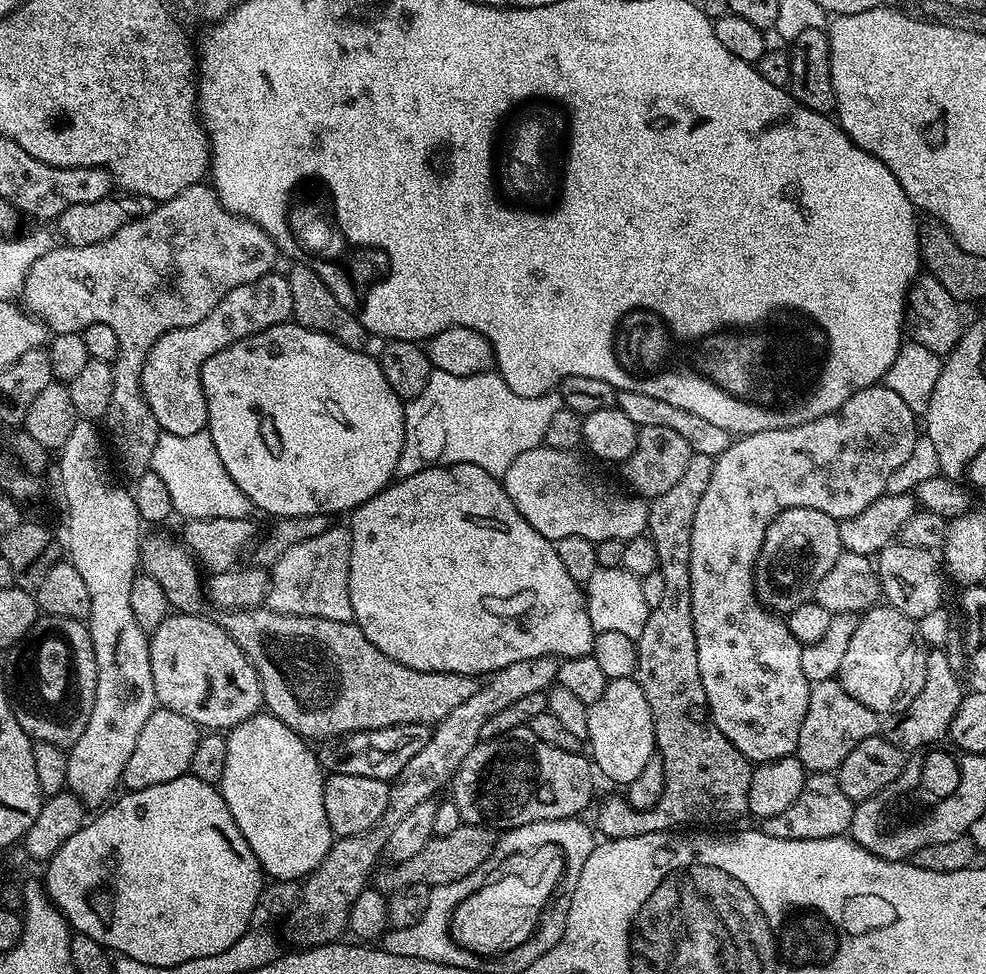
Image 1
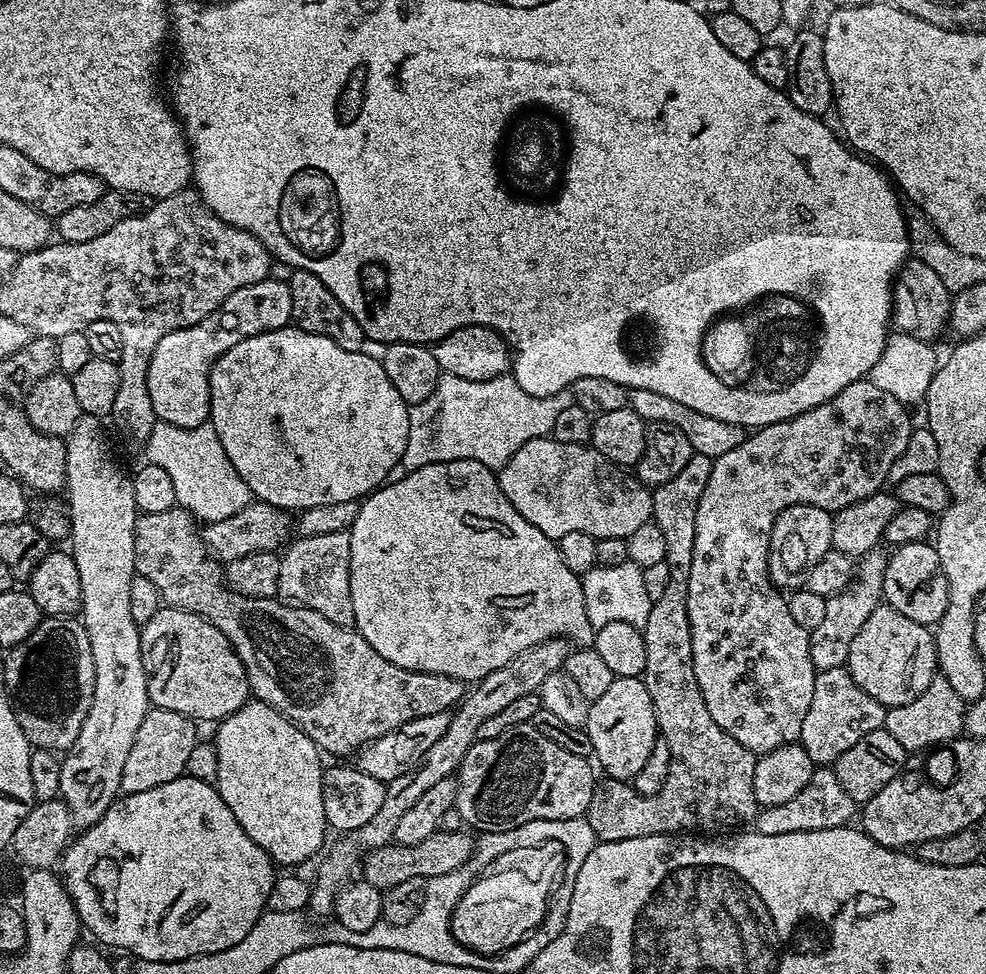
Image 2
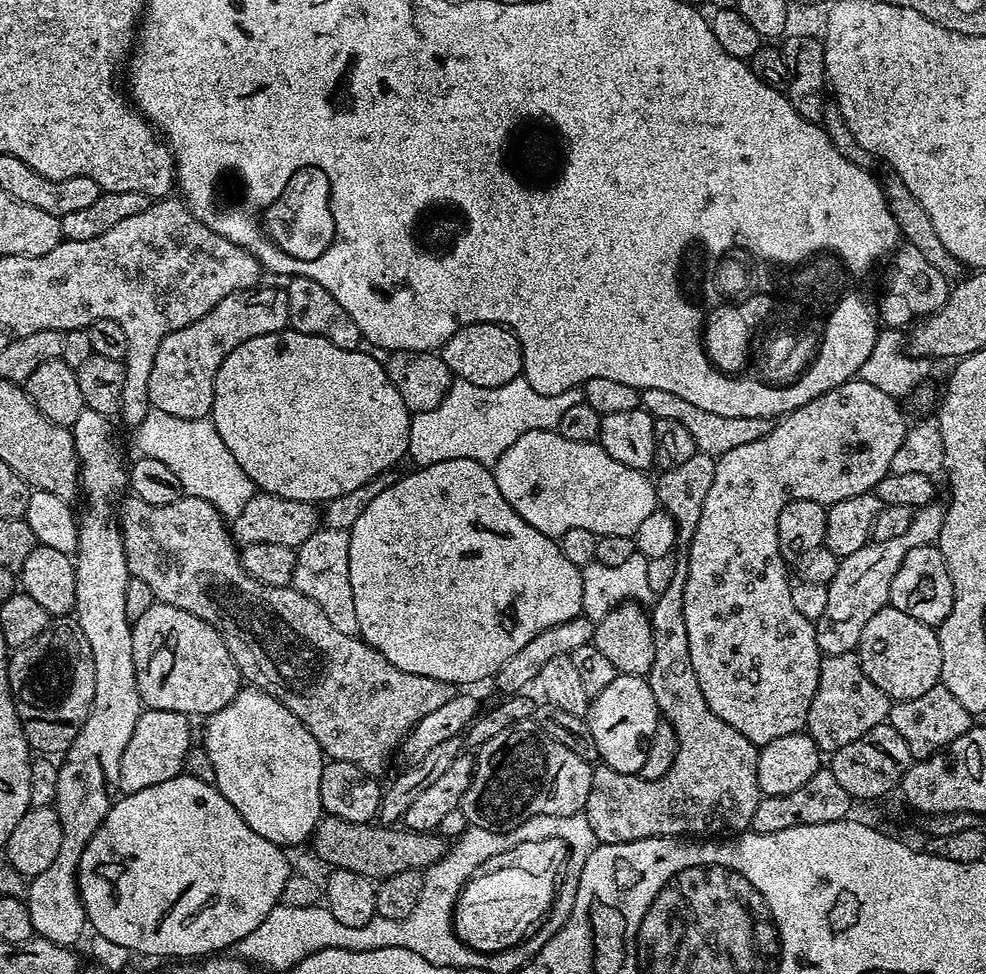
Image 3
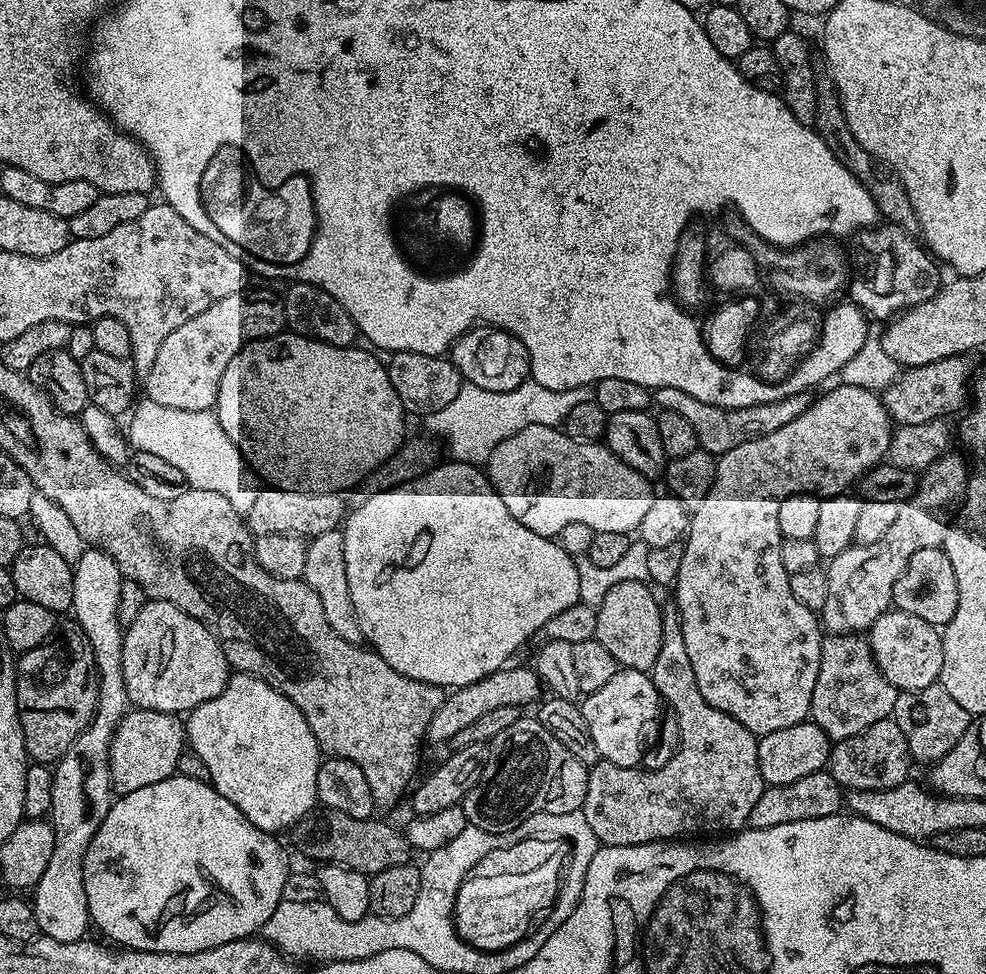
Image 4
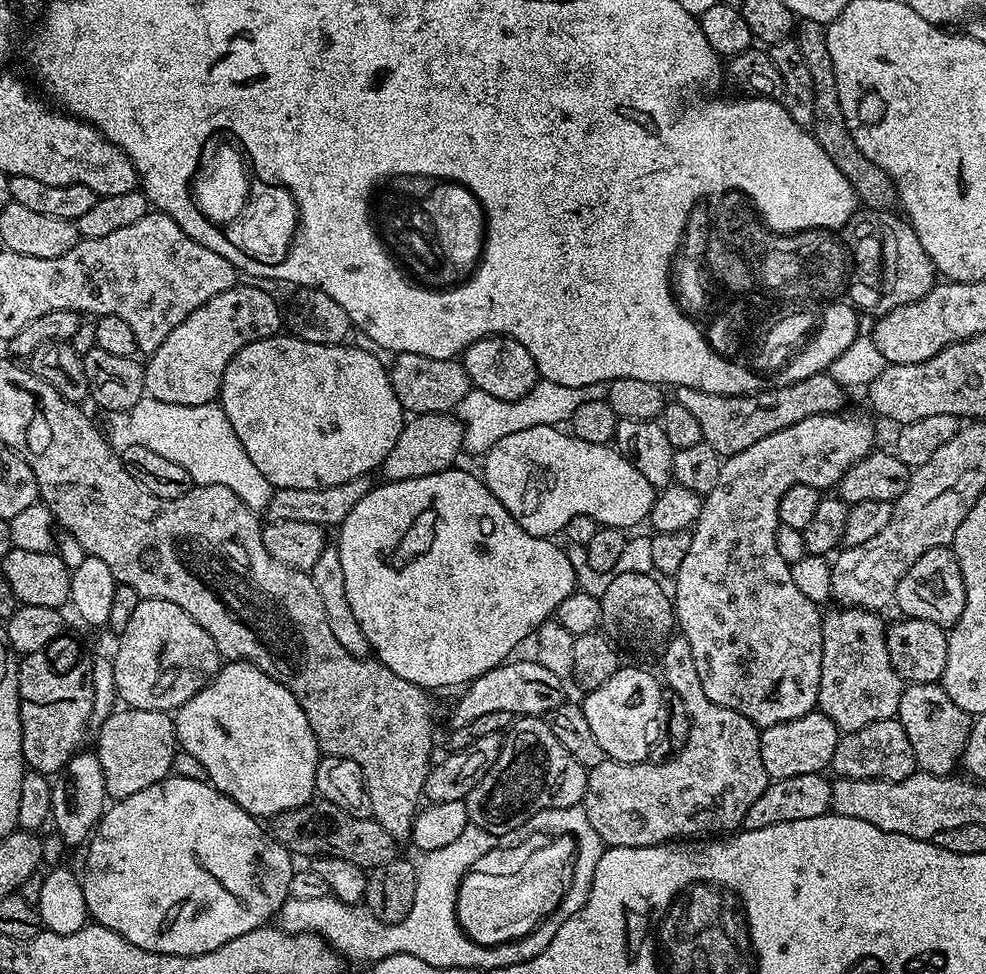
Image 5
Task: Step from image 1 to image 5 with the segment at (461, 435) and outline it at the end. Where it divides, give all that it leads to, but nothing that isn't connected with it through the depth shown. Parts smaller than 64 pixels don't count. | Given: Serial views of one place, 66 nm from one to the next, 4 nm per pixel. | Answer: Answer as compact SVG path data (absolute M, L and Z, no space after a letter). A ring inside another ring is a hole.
M540 378L526 394L517 400L494 398L494 394L486 394L486 390L473 388L462 398L462 402L455 408L455 415L464 427L464 448L467 451L483 454L497 444L506 434L518 434L518 430L530 430L530 426L563 425L571 421L574 410L582 406L582 402L594 402L605 399L606 388L602 384L590 386L558 386L558 382Z

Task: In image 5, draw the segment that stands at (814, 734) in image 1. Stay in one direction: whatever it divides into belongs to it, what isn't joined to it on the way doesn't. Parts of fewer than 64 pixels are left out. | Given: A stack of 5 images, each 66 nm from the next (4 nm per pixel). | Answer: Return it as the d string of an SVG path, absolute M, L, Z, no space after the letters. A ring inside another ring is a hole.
M836 606L833 609L833 612L825 611L822 616L822 682L816 699L819 711L824 712L841 733L862 730L862 726L870 726L870 722L893 719L902 702L906 682L898 670L894 670L888 653L886 620L880 617L883 615L879 611L870 608Z

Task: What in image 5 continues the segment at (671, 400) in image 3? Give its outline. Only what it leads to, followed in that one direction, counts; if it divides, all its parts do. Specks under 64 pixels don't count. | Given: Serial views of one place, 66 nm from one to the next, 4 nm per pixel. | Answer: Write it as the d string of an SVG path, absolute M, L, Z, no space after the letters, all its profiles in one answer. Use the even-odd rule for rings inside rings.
M827 374L764 388L761 392L751 392L745 396L723 396L679 387L675 393L675 403L686 406L686 410L694 414L698 426L702 426L703 443L709 444L722 458L738 454L738 450L746 450L746 446L754 446L754 442L762 442L762 438L770 438L770 434L786 430L786 426L794 426L794 422L802 422L802 418L823 412L839 412L845 407L845 393Z

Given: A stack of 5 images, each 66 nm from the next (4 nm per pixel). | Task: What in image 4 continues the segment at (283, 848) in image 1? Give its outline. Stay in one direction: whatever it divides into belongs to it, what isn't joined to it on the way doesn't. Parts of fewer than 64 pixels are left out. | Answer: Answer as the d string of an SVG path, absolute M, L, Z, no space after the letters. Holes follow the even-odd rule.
M229 675L228 685L222 690L222 694L218 694L218 698L212 698L210 702L202 702L202 706L193 708L191 712L187 713L186 744L190 751L202 758L203 763L207 765L207 769L210 770L210 783L213 788L218 790L218 794L222 794L222 798L234 802L234 806L238 806L238 810L242 810L242 814L246 814L246 818L250 822L254 822L254 826L258 826L263 832L280 834L283 828L284 831L290 830L303 816L308 815L317 807L316 787L318 786L318 770L322 763L322 753L318 742L314 738L306 718L302 718L302 710L298 710L298 706L294 706L294 702L290 702L290 698L278 694L278 690L274 690L274 686L262 682L257 676Z

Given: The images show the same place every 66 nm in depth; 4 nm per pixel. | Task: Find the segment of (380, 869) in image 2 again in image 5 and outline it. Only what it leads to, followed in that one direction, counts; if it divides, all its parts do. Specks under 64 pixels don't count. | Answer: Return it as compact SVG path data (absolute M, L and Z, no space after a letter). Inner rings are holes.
M313 798L294 810L286 810L282 814L271 817L270 832L276 837L277 842L283 844L289 852L297 857L346 858L365 870L382 866L386 862L397 859L398 856L397 840L390 834L386 834L386 830L382 830L382 826L377 820L354 818L350 814L346 814L346 810L338 810L338 806L334 806L329 800L319 798Z

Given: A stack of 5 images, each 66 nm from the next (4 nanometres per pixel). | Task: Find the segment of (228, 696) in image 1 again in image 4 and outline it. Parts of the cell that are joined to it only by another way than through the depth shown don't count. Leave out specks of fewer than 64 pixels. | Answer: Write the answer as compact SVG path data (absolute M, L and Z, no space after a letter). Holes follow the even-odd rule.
M149 599L148 604L142 606L138 618L134 618L134 622L124 629L122 676L126 682L129 705L155 712L187 714L193 708L202 706L202 702L218 698L228 685L229 675L230 665L216 635L205 624L190 618L190 614L178 610L178 606L170 602Z

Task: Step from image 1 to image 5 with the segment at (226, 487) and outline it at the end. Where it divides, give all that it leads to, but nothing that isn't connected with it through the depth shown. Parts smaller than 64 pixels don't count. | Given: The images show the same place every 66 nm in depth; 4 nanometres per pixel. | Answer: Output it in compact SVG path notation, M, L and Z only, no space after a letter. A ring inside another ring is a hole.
M146 394L126 413L126 420L131 443L146 446L146 450L170 458L170 462L178 462L190 474L193 485L226 486L246 502L250 511L260 514L267 509L273 486L266 474L250 462L250 454L242 450L242 442L238 442L238 434L234 434L234 426L230 426L230 418L226 418L219 403L178 406L158 402L158 398Z

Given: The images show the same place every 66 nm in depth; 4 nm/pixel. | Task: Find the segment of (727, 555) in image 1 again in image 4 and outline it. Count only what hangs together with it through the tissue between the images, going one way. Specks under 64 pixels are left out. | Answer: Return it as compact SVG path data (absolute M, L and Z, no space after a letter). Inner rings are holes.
M837 383L836 388L829 390L825 396L820 396L811 401L805 412L798 414L794 422L786 422L774 434L766 434L762 438L754 438L742 442L742 446L734 446L734 450L722 453L716 461L716 477L710 486L710 490L695 505L691 513L686 539L683 541L684 553L682 554L682 566L678 569L678 578L674 585L676 597L674 603L680 611L680 625L682 626L682 638L686 638L686 654L690 654L690 666L694 666L694 678L698 682L698 690L702 690L702 698L710 702L718 710L730 714L730 718L738 718L746 730L750 730L757 738L766 734L774 734L774 730L786 730L786 726L803 724L809 719L814 698L814 682L818 682L818 662L822 654L824 640L822 624L817 613L811 612L794 593L790 591L790 576L786 566L782 566L782 554L780 545L782 537L778 526L778 506L786 502L795 492L805 492L811 496L842 496L849 491L851 486L859 485L861 478L872 468L885 463L888 455L888 447L892 441L894 421L886 410L883 399L877 393L870 390L862 390L862 386L850 386Z

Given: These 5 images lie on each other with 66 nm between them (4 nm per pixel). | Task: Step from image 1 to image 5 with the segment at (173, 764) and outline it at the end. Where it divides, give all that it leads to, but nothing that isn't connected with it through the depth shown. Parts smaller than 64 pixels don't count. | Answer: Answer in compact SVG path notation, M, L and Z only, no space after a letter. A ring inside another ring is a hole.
M127 706L121 712L112 712L96 732L94 751L102 766L102 778L113 801L130 798L154 782L162 782L172 772L174 756L178 751L176 722L169 713L158 710L138 710Z

